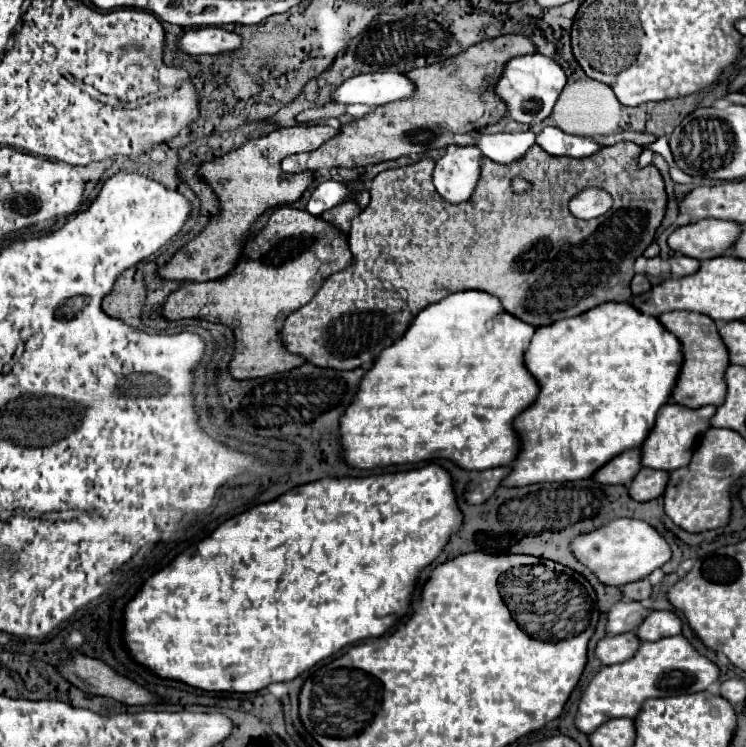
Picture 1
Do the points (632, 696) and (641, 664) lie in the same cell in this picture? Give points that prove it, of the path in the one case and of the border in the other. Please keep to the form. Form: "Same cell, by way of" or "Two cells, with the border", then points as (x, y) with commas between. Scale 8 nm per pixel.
Same cell, by way of (633, 689), (640, 681)

